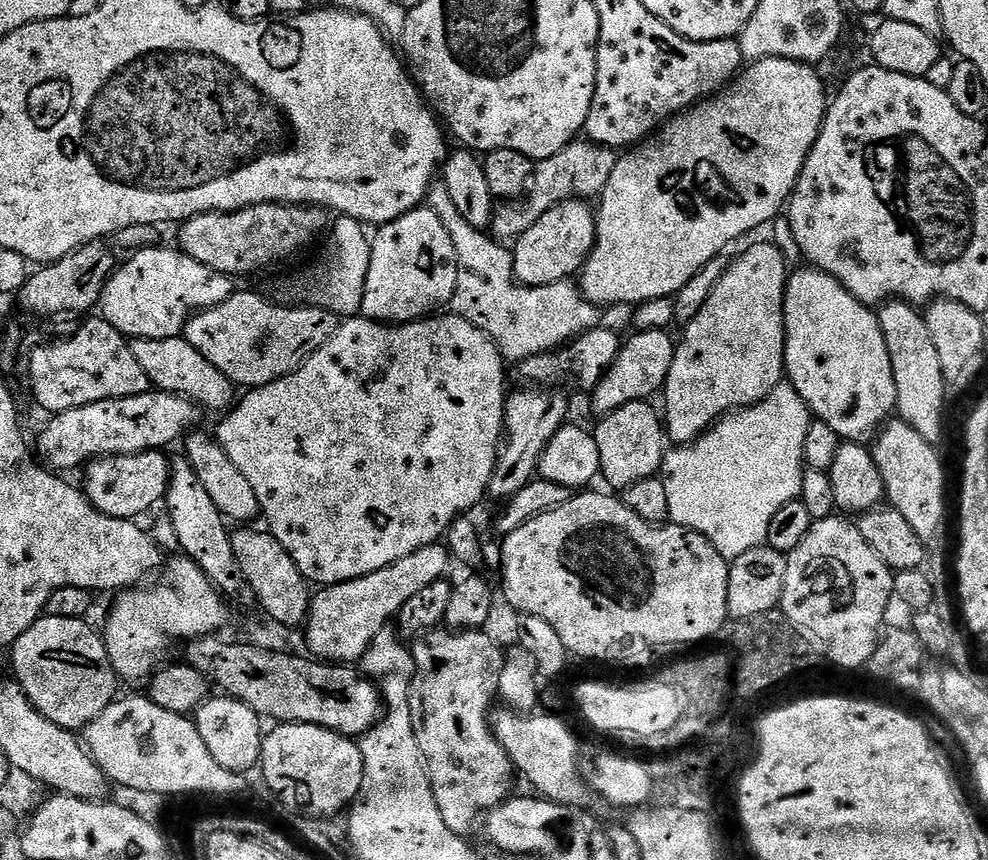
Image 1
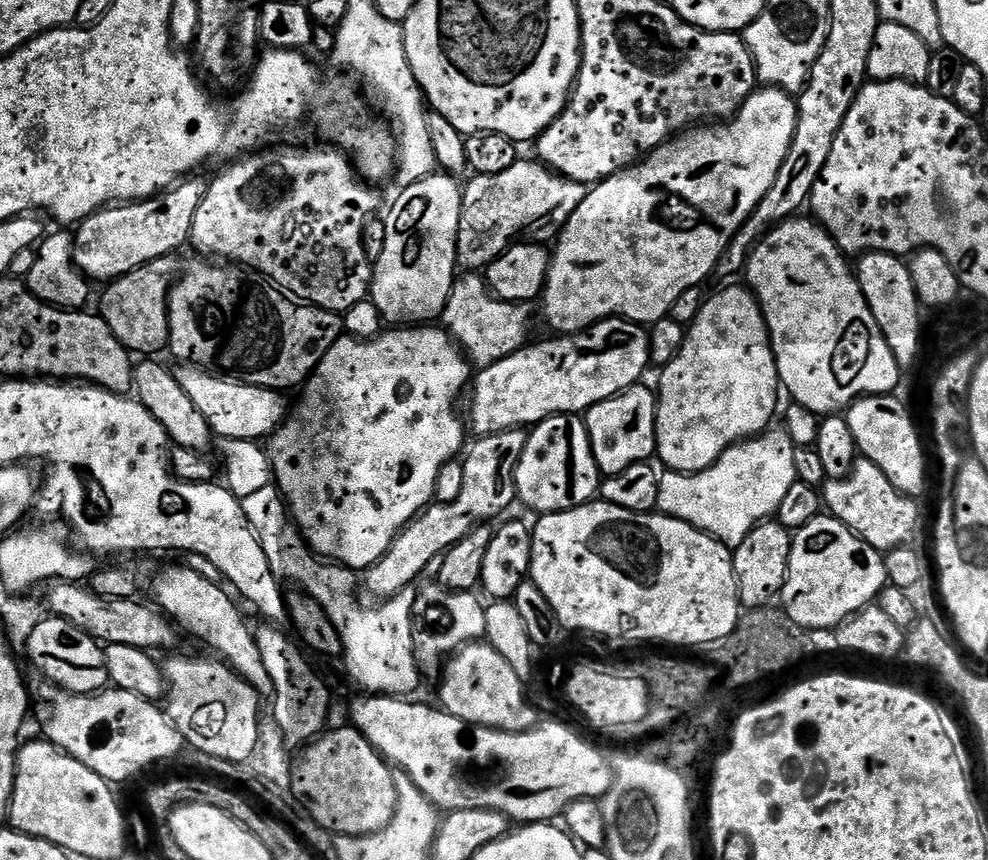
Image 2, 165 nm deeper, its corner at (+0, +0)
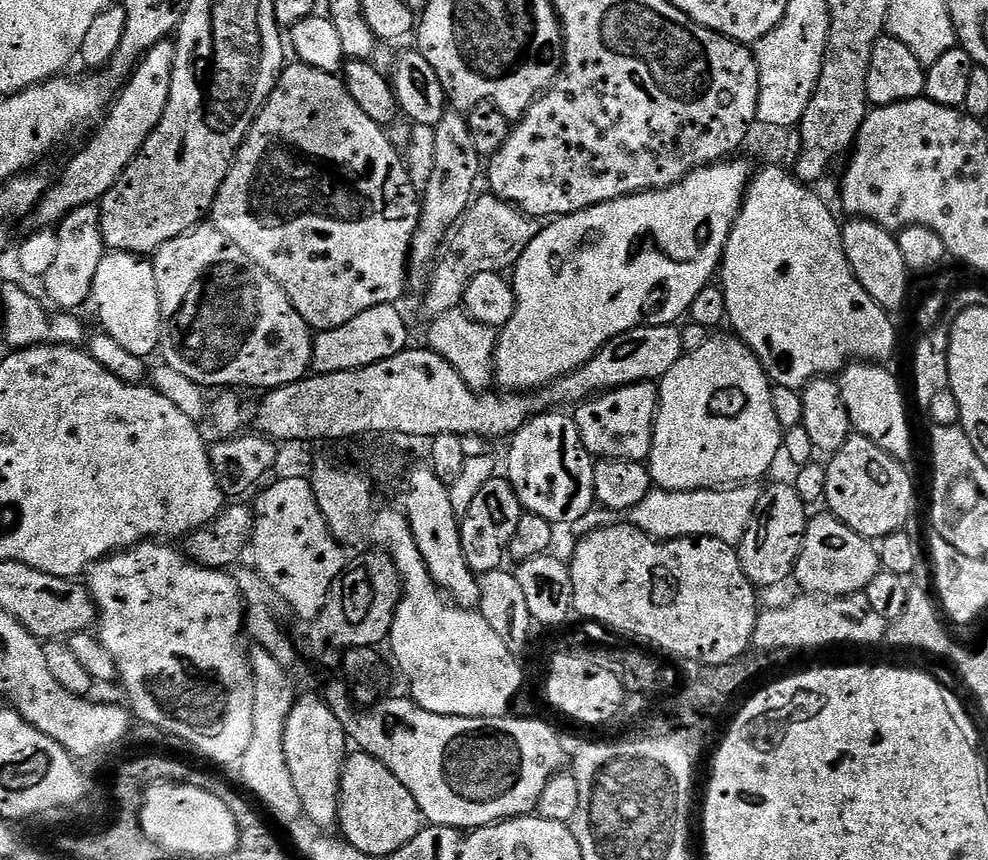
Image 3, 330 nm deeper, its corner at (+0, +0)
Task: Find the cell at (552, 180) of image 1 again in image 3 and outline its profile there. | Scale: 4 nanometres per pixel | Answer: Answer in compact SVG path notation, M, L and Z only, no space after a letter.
M491 194L477 195L455 225L438 263L427 277L428 289L424 292L424 305L420 308L424 322L442 318L442 314L461 307L466 286L478 278L478 274L515 269L526 246L540 229L541 225L533 217L524 215L515 204L508 204Z

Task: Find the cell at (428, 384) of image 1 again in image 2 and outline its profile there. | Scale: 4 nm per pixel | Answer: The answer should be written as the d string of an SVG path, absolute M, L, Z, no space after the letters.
M400 326L388 331L392 332L384 330L371 339L357 339L353 335L345 334L338 342L334 342L334 346L330 346L330 350L324 355L316 371L303 385L304 393L301 394L296 408L294 404L290 415L272 433L266 444L267 454L271 457L274 484L284 497L292 521L304 537L305 544L316 556L343 564L345 568L353 570L367 570L388 553L390 546L404 531L405 526L433 503L436 495L436 479L442 466L457 459L465 447L466 424L461 413L460 416L456 413L456 403L460 400L460 391L463 388L465 391L469 387L470 365L462 355L460 345L440 326Z

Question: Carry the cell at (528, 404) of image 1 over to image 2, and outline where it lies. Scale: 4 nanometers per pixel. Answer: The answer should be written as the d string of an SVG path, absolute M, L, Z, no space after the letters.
M511 428L506 432L499 432L496 435L482 436L473 439L472 449L471 444L467 449L466 455L463 457L462 463L464 469L462 470L463 481L462 490L458 493L458 498L454 498L452 504L437 504L433 503L431 506L424 509L420 515L415 516L408 525L405 526L404 531L396 537L396 541L390 546L390 550L386 553L378 563L373 564L371 568L367 569L365 578L363 577L362 584L368 587L368 592L372 596L388 596L388 598L395 598L403 588L415 585L421 577L423 577L427 564L434 559L435 556L441 555L453 548L454 545L462 538L466 538L466 534L470 534L474 525L477 522L492 522L495 516L503 517L508 507L513 503L517 503L518 497L516 495L516 467L522 458L522 450L526 450L526 442L528 441L528 432L522 428Z

